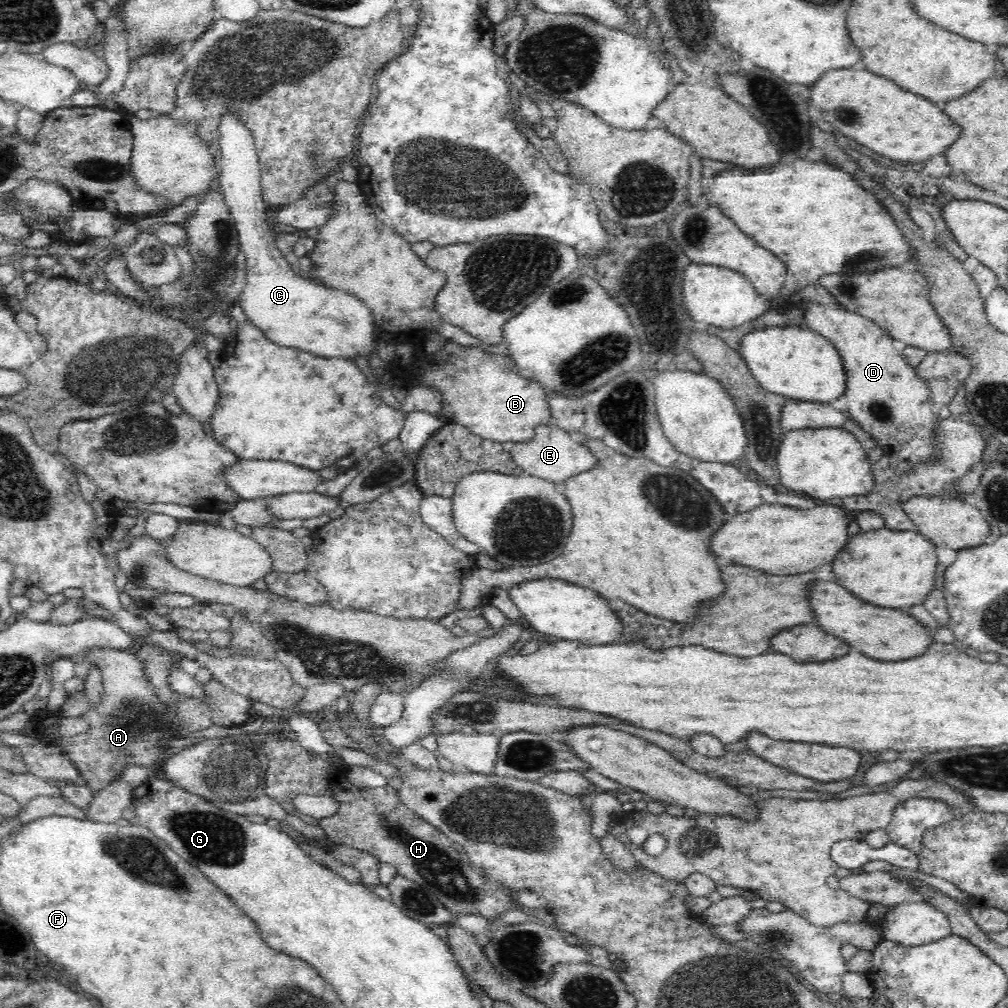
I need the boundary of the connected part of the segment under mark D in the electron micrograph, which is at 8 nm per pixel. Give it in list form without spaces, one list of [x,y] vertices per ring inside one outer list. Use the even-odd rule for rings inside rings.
[[[817,282],[798,290],[790,303],[804,303],[806,305],[806,323],[811,331],[825,336],[839,350],[842,355],[846,376],[846,400],[849,416],[861,429],[871,437],[871,440],[883,450],[887,456],[890,468],[902,476],[912,472],[918,466],[940,462],[940,441],[938,441],[938,428],[940,428],[940,414],[934,410],[932,391],[928,382],[922,379],[917,370],[909,366],[901,355],[899,344],[890,338],[879,326],[858,313],[848,311],[840,305],[823,286]]]

